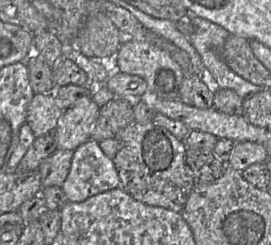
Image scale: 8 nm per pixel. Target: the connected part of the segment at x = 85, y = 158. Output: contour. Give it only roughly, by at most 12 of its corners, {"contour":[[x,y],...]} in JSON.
{"contour":[[99,143],[74,150],[62,189],[83,202],[120,187]]}

